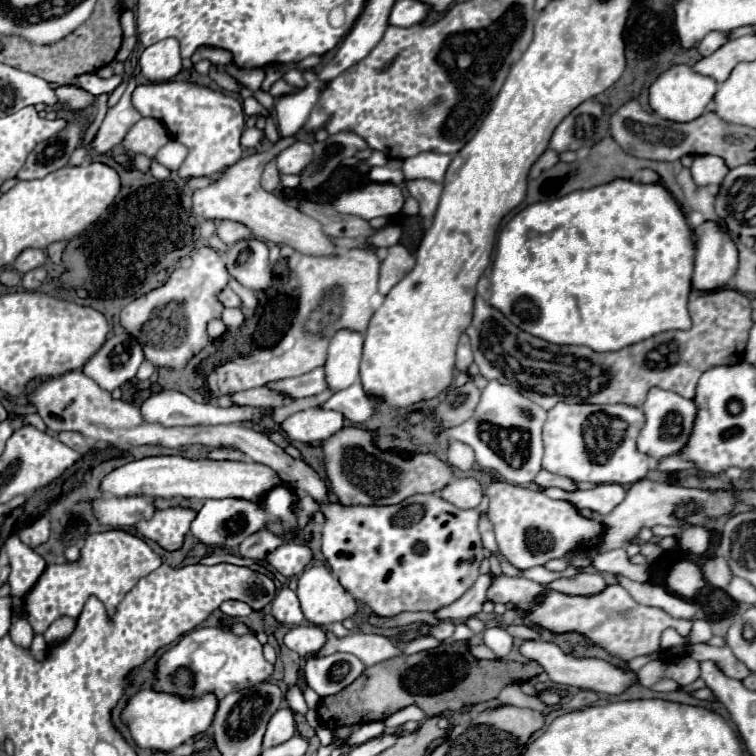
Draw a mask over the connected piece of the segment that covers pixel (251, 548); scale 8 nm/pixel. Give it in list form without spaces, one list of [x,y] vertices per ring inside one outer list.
[[[257,531],[257,535],[251,535],[247,537],[243,543],[241,543],[241,555],[243,557],[253,557],[253,559],[263,559],[269,551],[277,549],[279,545],[283,543],[281,537],[273,535],[271,531]]]

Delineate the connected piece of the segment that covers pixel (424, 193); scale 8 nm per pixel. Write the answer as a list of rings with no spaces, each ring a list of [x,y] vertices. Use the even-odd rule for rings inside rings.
[[[415,179],[415,181],[407,181],[405,185],[407,185],[409,195],[419,201],[419,205],[421,205],[421,217],[431,219],[435,209],[437,209],[443,185],[435,183],[435,181],[429,181],[429,179]]]

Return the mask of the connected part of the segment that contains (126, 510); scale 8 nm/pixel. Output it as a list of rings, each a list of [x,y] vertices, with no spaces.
[[[107,495],[93,501],[95,513],[101,523],[111,527],[131,527],[139,521],[147,521],[157,513],[155,497],[143,495],[129,495],[129,497],[115,497]]]

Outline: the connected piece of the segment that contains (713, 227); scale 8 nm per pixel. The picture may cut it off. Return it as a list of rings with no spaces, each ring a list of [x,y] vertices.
[[[705,221],[695,227],[697,235],[697,253],[695,253],[695,271],[693,271],[693,287],[699,291],[715,291],[717,287],[725,287],[737,269],[737,247],[731,237],[721,231],[717,221]]]

